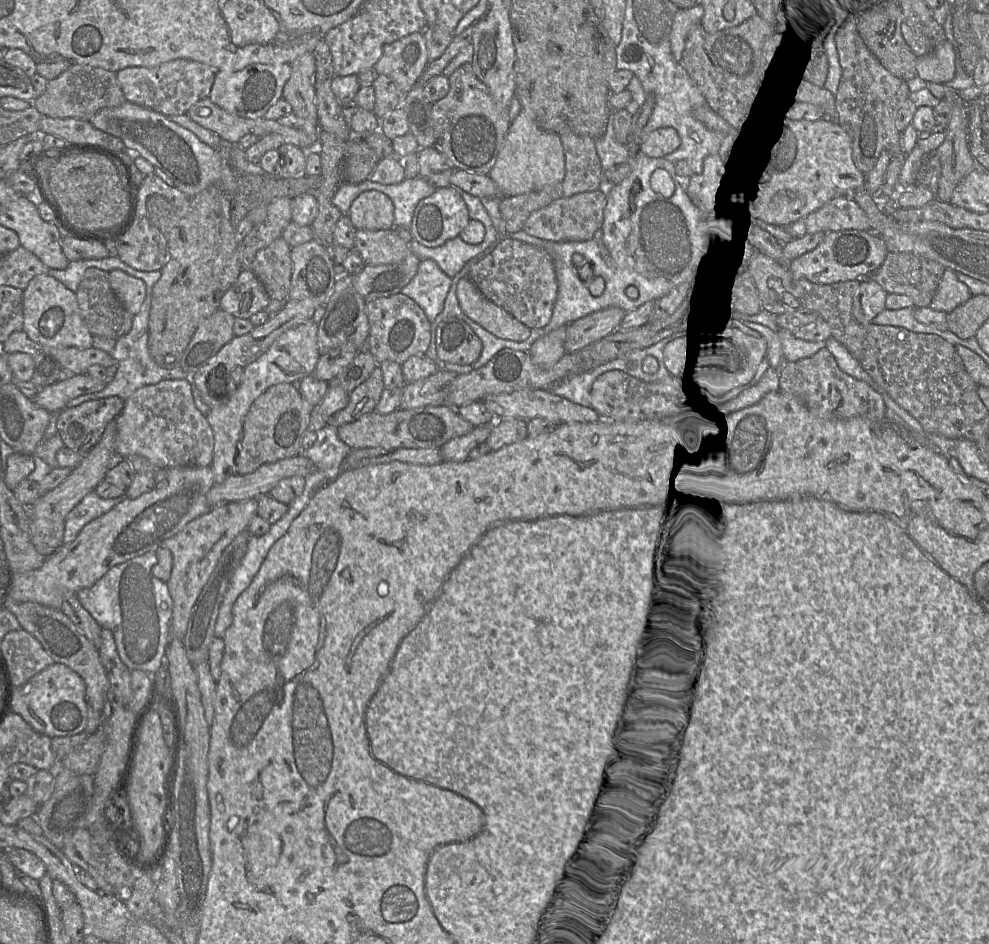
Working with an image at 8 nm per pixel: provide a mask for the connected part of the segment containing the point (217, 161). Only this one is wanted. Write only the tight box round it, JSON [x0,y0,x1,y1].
[90,101,222,196]

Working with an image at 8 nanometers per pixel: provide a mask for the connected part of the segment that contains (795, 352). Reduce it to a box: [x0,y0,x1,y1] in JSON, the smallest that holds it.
[741,321,825,368]

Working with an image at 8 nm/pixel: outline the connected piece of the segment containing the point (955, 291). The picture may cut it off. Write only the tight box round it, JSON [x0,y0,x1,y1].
[928,268,971,314]

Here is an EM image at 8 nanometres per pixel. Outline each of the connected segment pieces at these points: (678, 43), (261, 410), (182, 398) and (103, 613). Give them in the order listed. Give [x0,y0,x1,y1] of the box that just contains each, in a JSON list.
[[669,5,704,64],[235,383,312,475],[115,378,213,469],[75,551,173,675]]

